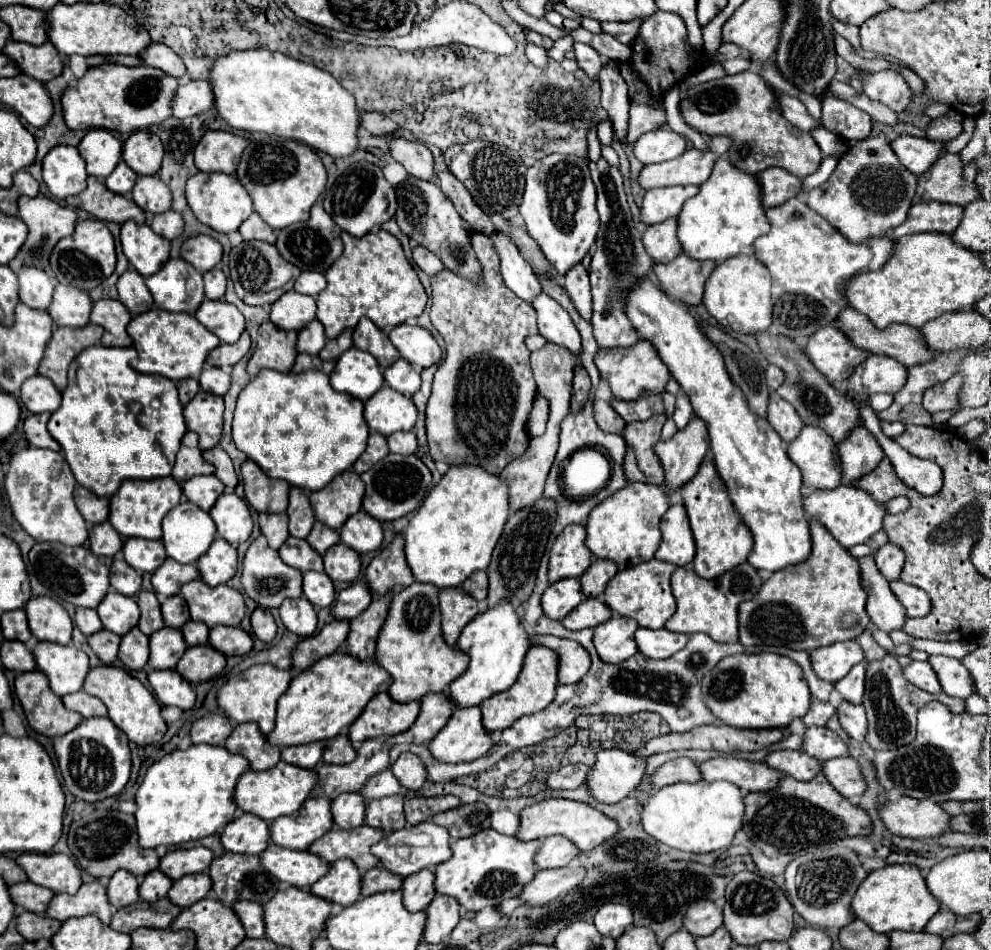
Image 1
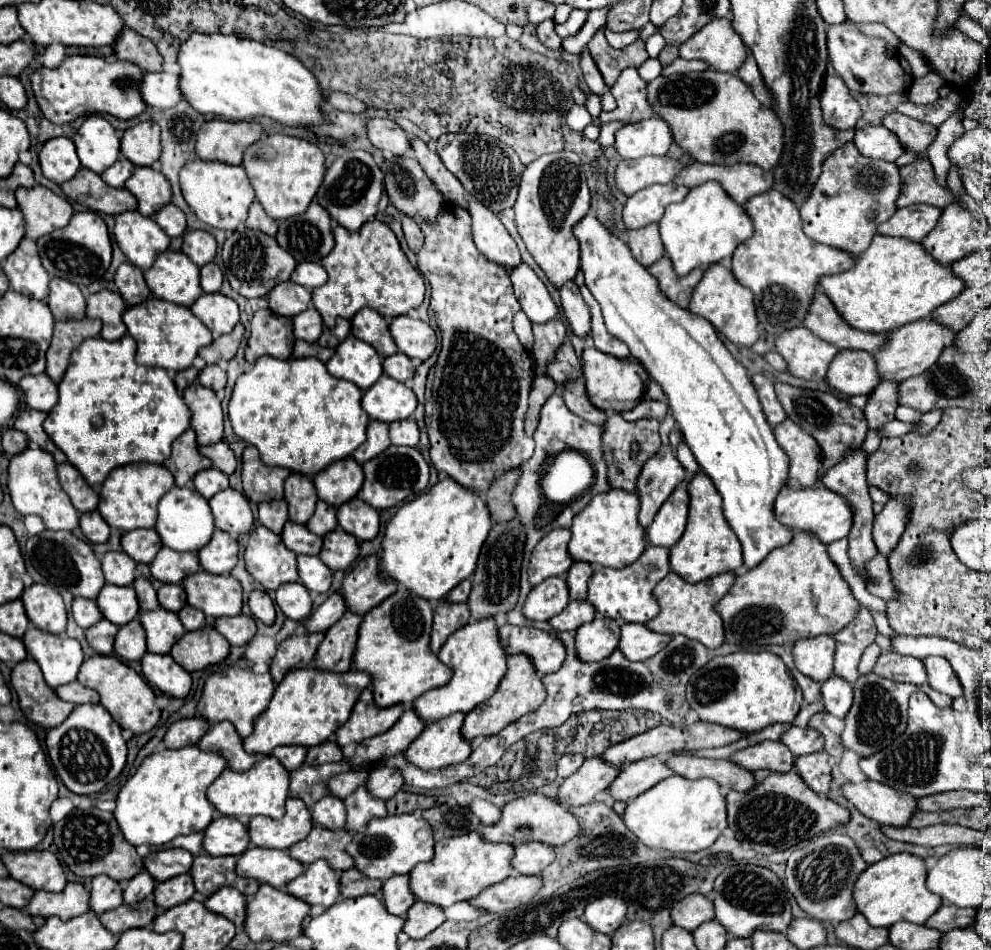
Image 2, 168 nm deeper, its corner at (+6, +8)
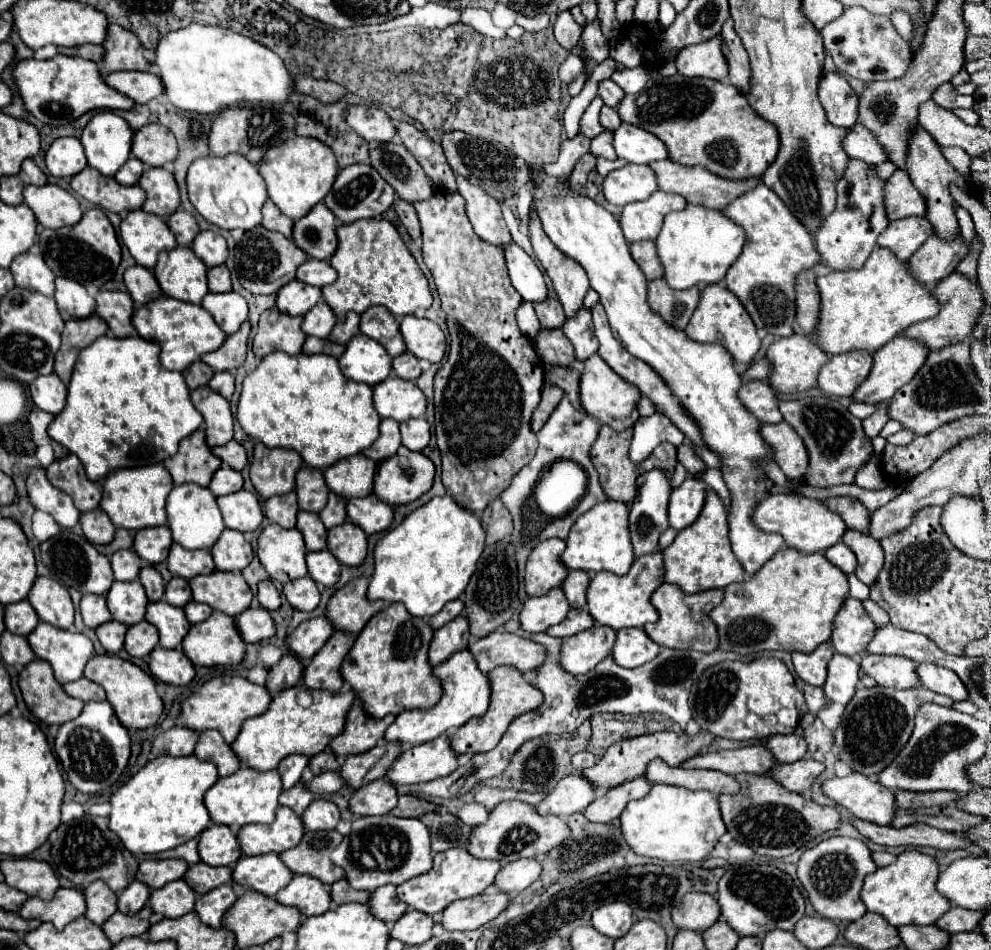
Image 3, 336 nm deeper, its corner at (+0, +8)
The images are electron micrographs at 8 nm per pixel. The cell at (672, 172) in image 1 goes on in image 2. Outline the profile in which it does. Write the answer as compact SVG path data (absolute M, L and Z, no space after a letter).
M641 157L633 161L621 161L615 169L615 185L625 195L655 185L655 183L671 183L673 173L677 173L681 163L693 163L691 157L669 159L669 157Z

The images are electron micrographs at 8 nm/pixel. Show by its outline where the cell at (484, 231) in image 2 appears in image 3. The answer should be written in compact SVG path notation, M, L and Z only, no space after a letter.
M457 177L457 191L461 191L463 199L467 201L467 215L477 237L501 249L511 245L511 235L501 215L499 201L483 193L483 189L477 189L477 185L467 183L463 177Z

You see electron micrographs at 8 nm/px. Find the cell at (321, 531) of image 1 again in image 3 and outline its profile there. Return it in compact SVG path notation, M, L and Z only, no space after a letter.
M329 493L329 503L327 503L325 509L319 513L319 517L321 517L321 521L323 521L323 525L325 525L327 529L331 529L331 527L341 525L341 523L347 521L345 503L347 503L347 501L345 501L343 497L339 497L339 495L335 495L335 493Z

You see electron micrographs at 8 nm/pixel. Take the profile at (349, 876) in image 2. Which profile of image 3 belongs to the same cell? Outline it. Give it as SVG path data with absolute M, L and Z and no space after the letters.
M347 879L335 881L331 885L331 897L335 903L349 903L349 901L357 901L357 903L369 903L371 893L363 893L357 889L351 889L351 885L347 885Z

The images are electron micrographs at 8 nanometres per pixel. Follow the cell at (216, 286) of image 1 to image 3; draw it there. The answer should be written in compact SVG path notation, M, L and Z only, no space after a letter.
M225 265L211 267L207 271L207 281L209 281L209 291L211 293L227 293L227 291L231 291L231 277L229 277L229 269Z

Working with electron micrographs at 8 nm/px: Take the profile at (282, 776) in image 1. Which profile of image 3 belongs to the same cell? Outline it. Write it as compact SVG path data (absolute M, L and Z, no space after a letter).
M241 767L229 777L219 777L217 783L205 793L205 807L213 823L227 827L243 827L247 823L271 823L275 821L275 809L279 807L279 793L283 783L277 769L259 773L257 769Z

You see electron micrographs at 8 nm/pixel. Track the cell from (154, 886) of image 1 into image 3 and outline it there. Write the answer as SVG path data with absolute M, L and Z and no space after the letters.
M133 881L127 889L119 893L119 911L125 915L133 915L141 911L147 905L149 895L151 895L151 889L147 885L143 885L141 881Z

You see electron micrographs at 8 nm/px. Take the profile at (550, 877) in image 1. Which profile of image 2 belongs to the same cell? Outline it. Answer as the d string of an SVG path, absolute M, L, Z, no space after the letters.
M511 875L505 881L487 887L477 897L469 899L469 903L485 913L503 913L529 903L533 895L539 891L539 887L541 887L539 877Z

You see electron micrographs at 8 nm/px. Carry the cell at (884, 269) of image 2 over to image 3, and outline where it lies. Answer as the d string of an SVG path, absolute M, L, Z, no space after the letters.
M875 247L861 269L829 271L817 277L817 285L821 293L821 317L813 341L829 355L853 349L873 353L909 325L939 313L931 287L919 285L919 281L907 273L907 261L899 261L899 257L885 247Z

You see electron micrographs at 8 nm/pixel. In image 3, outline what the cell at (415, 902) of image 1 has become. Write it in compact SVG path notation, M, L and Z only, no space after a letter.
M385 885L383 889L375 889L369 901L371 913L387 921L389 925L393 925L407 911L407 905L403 905L403 901L395 897L395 889L397 889L395 885Z

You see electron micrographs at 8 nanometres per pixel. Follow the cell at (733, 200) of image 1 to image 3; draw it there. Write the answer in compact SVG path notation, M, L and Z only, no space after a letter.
M687 205L679 213L669 213L659 237L655 239L657 253L665 269L665 281L673 289L689 289L697 283L719 283L735 257L743 251L745 233L741 225L727 219L723 211L707 209L701 205Z

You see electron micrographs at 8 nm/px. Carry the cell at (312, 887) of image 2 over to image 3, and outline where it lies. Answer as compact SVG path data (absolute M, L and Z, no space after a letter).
M295 875L291 883L281 889L275 899L283 905L295 905L303 915L321 915L331 907L331 893L323 881L315 881L313 877Z

